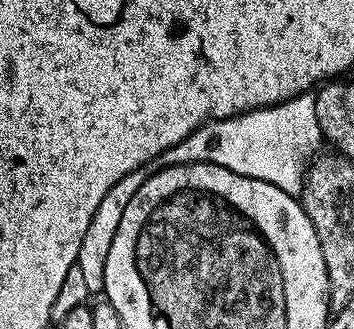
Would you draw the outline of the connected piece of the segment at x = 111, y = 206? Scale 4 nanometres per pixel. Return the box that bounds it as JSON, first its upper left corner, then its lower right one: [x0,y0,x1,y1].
[77,92,323,296]

